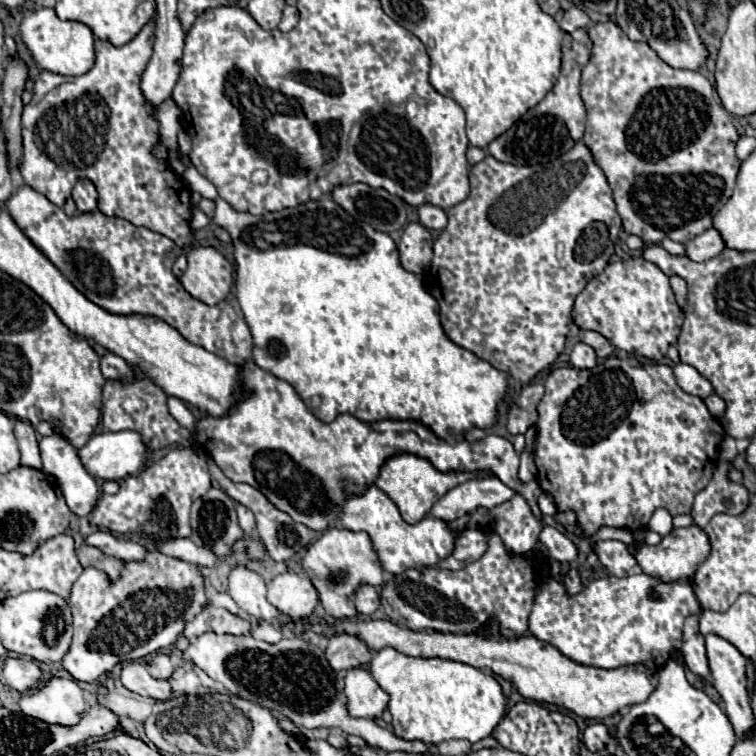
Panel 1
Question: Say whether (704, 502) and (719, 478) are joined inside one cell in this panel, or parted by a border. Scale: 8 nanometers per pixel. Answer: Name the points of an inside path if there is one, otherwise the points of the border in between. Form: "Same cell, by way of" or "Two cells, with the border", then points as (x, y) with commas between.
Same cell, by way of (711, 490)

